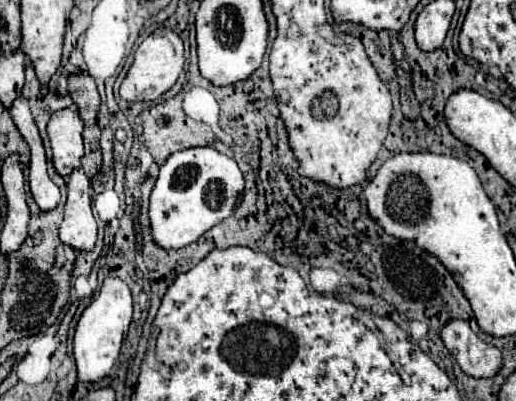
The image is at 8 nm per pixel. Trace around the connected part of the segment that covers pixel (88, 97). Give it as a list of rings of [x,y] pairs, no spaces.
[[[82,72],[82,74],[72,74],[68,78],[68,92],[72,96],[72,100],[78,106],[80,118],[84,122],[96,120],[98,116],[98,106],[100,106],[100,94],[96,90],[96,82],[90,74]]]

